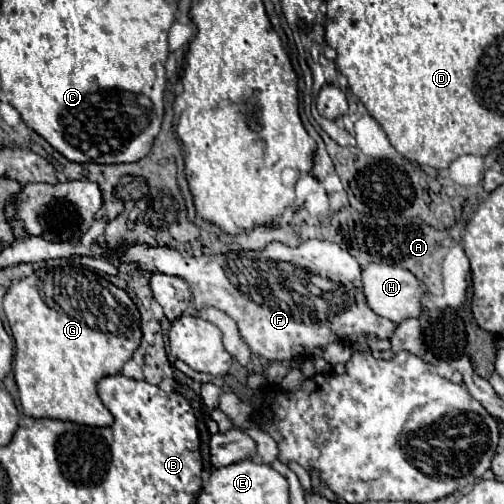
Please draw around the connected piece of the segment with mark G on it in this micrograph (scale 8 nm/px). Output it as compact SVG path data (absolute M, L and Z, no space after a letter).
M67 259L49 261L33 275L13 283L3 299L3 309L15 339L15 381L21 395L23 413L33 419L59 419L89 427L109 427L113 415L97 395L97 383L107 375L121 373L123 365L141 345L141 315L131 297L105 277L75 267Z

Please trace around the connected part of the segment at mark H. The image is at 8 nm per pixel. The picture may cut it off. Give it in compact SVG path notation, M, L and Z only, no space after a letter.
M371 263L363 265L363 293L375 313L395 323L401 323L403 319L419 317L419 313L423 311L423 299L427 297L427 285L417 279L409 269L387 263Z

